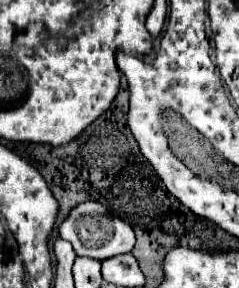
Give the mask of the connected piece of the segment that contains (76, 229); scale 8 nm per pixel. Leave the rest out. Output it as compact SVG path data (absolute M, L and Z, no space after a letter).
M84 202L78 204L70 216L60 226L60 238L68 240L74 246L74 252L78 256L88 256L96 260L108 260L112 256L126 254L134 248L134 230L128 222L120 220L112 212L108 212L100 202Z

